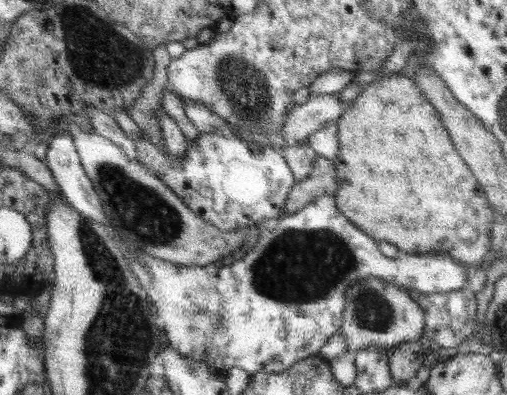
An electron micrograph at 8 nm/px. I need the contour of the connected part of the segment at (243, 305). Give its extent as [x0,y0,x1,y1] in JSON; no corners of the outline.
[44,128,470,376]

